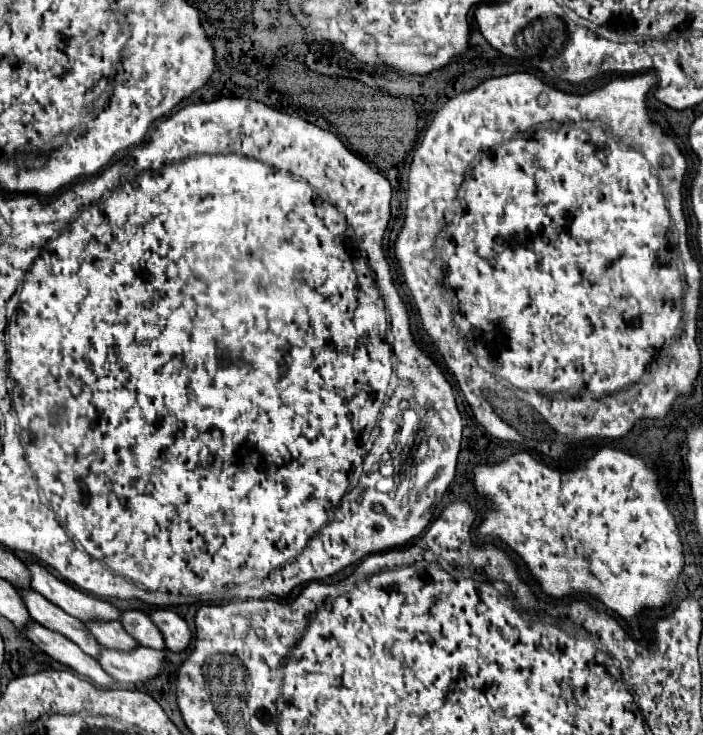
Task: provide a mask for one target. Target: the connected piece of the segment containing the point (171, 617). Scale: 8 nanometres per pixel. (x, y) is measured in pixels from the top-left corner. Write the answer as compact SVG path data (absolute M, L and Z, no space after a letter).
M154 610L150 614L150 618L160 628L160 632L164 634L166 648L170 648L172 652L182 652L190 646L192 632L190 632L188 624L176 612L172 612L172 610Z

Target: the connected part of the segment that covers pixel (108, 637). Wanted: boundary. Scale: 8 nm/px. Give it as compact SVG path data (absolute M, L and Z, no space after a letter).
M92 622L86 624L88 630L96 636L96 640L112 650L134 650L138 648L138 642L122 628L122 624L116 622Z

